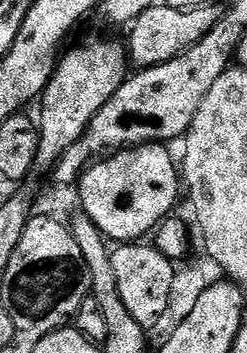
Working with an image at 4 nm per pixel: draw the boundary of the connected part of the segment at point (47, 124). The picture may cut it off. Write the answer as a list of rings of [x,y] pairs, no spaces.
[[[94,39],[83,47],[74,47],[68,51],[59,58],[54,76],[40,96],[42,116],[37,116],[36,119],[38,152],[34,162],[35,176],[49,176],[53,172],[60,157],[64,157],[64,153],[72,149],[72,145],[76,145],[76,141],[80,141],[80,137],[86,134],[92,117],[96,117],[96,113],[100,113],[100,109],[104,109],[104,105],[112,101],[116,89],[120,89],[132,67],[128,47],[123,40],[121,43],[118,39]]]

